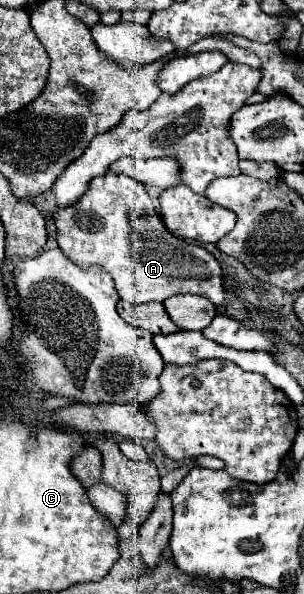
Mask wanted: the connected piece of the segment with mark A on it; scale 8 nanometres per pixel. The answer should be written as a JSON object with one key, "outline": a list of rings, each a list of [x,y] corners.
{"outline":[[[105,172],[89,186],[87,198],[55,214],[61,252],[79,268],[103,268],[111,274],[121,300],[129,304],[165,302],[175,294],[199,294],[215,306],[223,302],[221,266],[205,248],[169,234],[155,214],[143,184],[121,172]]]}

